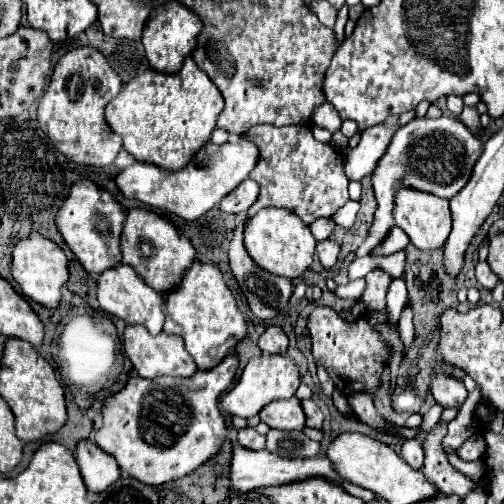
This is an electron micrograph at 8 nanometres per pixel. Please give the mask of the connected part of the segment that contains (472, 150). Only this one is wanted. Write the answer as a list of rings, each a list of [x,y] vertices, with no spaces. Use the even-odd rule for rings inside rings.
[[[441,116],[437,120],[417,118],[401,126],[399,132],[393,136],[383,160],[379,160],[379,168],[375,168],[373,172],[373,188],[375,188],[379,208],[375,212],[375,222],[371,226],[367,240],[357,248],[355,254],[367,256],[371,248],[375,248],[375,244],[379,244],[379,240],[383,240],[383,236],[387,236],[387,232],[395,224],[391,216],[395,188],[409,186],[409,188],[425,190],[449,200],[463,188],[463,184],[467,184],[471,170],[477,158],[481,156],[481,152],[483,152],[481,140],[475,138],[465,128],[463,122],[451,116]]]

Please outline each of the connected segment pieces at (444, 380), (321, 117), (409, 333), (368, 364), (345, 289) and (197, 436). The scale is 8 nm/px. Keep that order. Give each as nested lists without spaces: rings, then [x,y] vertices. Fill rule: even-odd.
[[[435,376],[431,382],[431,394],[443,408],[463,406],[467,400],[467,390],[463,382],[449,376]]]
[[[325,102],[323,106],[319,106],[311,118],[311,122],[319,128],[327,128],[329,132],[337,132],[341,128],[341,116],[335,110],[335,106],[331,102]]]
[[[407,304],[405,310],[401,312],[399,330],[401,330],[401,338],[403,338],[403,344],[405,344],[405,350],[407,350],[411,346],[411,342],[413,342],[413,312],[411,312],[411,304]]]
[[[317,306],[311,312],[307,320],[307,330],[311,336],[313,358],[319,366],[327,370],[333,380],[337,380],[333,384],[341,394],[351,396],[357,392],[365,392],[373,396],[381,388],[381,374],[383,368],[389,364],[391,346],[379,338],[379,324],[387,324],[387,310],[365,312],[353,322],[343,322],[329,306]]]
[[[355,280],[345,285],[337,285],[332,292],[339,298],[359,299],[365,292],[365,280]]]
[[[225,356],[211,370],[197,370],[191,378],[141,378],[133,376],[123,390],[103,402],[103,428],[95,432],[95,442],[111,454],[119,468],[143,484],[159,486],[193,472],[225,440],[225,422],[217,400],[229,388],[239,358]]]

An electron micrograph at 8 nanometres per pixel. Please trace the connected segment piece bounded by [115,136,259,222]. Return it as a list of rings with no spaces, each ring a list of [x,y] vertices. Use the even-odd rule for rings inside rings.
[[[239,136],[237,142],[225,142],[221,146],[207,142],[191,158],[191,162],[187,166],[183,166],[181,170],[171,172],[171,170],[163,170],[155,164],[135,162],[133,166],[121,170],[115,178],[115,182],[127,198],[135,198],[147,206],[177,214],[179,218],[191,222],[191,220],[197,220],[199,216],[203,216],[205,212],[209,212],[213,206],[217,206],[221,198],[223,198],[221,200],[223,212],[229,212],[229,214],[247,212],[259,196],[259,184],[249,178],[249,174],[257,162],[259,162],[259,146],[253,140]]]

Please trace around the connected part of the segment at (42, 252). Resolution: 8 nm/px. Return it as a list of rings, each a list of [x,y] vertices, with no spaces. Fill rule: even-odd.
[[[33,232],[27,238],[21,238],[15,246],[13,246],[13,262],[11,262],[11,274],[17,280],[17,284],[21,286],[21,292],[47,306],[47,308],[57,308],[59,300],[61,300],[61,286],[67,282],[69,278],[69,270],[67,270],[67,256],[65,252],[49,238],[41,236],[39,232]]]

